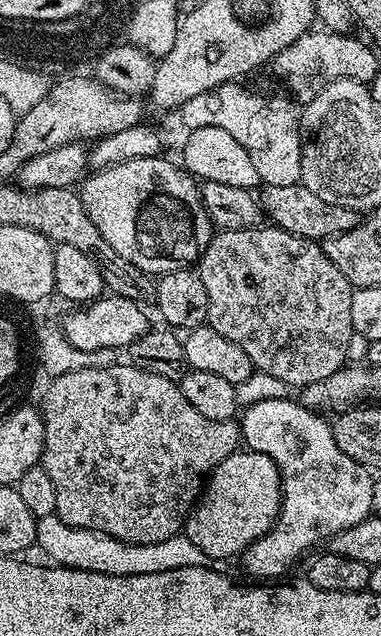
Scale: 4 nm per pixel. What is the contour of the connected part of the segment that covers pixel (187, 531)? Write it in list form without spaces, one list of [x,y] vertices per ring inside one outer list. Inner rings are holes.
[[[248,449],[231,453],[207,477],[203,490],[186,519],[183,533],[199,545],[203,553],[216,559],[232,560],[240,556],[259,537],[263,537],[275,525],[281,511],[281,474],[267,457]]]

